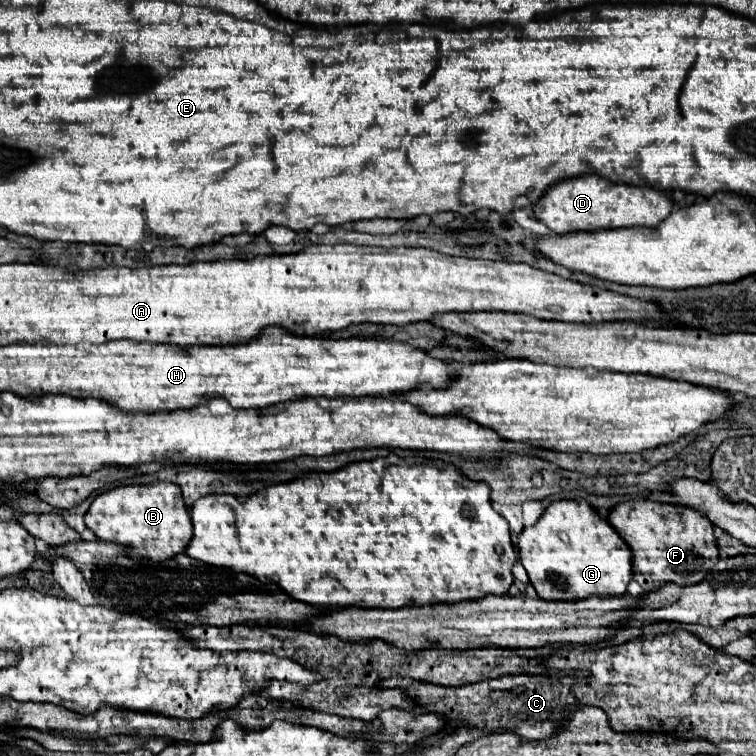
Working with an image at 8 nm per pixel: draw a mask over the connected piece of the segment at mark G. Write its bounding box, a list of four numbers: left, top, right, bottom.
[518,499,632,601]

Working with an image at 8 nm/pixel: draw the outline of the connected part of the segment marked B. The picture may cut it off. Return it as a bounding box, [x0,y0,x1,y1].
[84,481,192,561]

